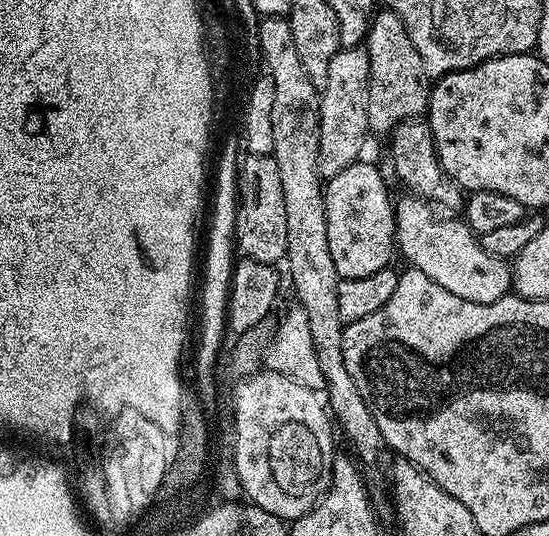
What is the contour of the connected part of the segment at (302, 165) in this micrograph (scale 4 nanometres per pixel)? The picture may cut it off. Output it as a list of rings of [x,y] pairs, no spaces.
[[[286,16],[263,17],[259,23],[259,46],[263,52],[262,64],[266,76],[273,79],[273,151],[281,170],[281,192],[285,194],[285,235],[287,256],[285,266],[291,272],[291,285],[295,288],[294,300],[309,315],[309,333],[317,351],[317,363],[325,375],[325,401],[332,418],[343,428],[349,444],[355,448],[354,456],[360,462],[375,461],[385,453],[383,436],[373,419],[366,396],[353,383],[349,367],[345,367],[343,331],[345,323],[337,311],[337,267],[329,255],[329,231],[325,219],[323,191],[325,178],[319,173],[321,151],[321,90],[309,79],[301,55],[293,44],[293,27]]]

